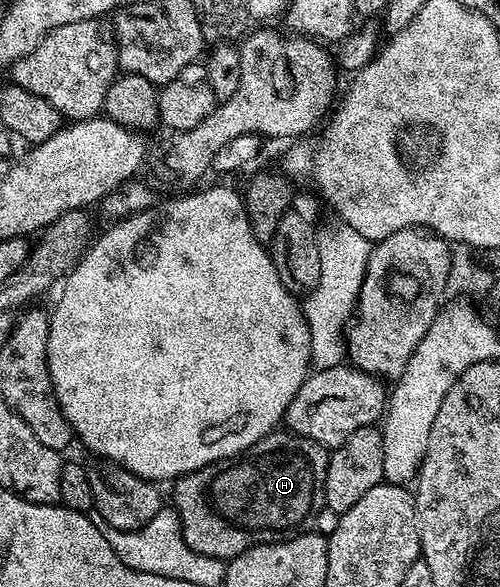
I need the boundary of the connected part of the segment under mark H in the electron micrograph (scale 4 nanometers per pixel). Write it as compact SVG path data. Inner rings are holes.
M278 428L264 435L260 441L243 450L241 454L226 458L223 462L214 462L173 479L174 502L172 508L177 512L182 525L182 535L189 546L213 558L229 560L255 542L272 542L297 531L304 522L309 523L324 507L324 480L330 463L327 447L313 442L305 434L291 434ZM214 509L218 514L210 514L198 522L198 514L206 514Z

